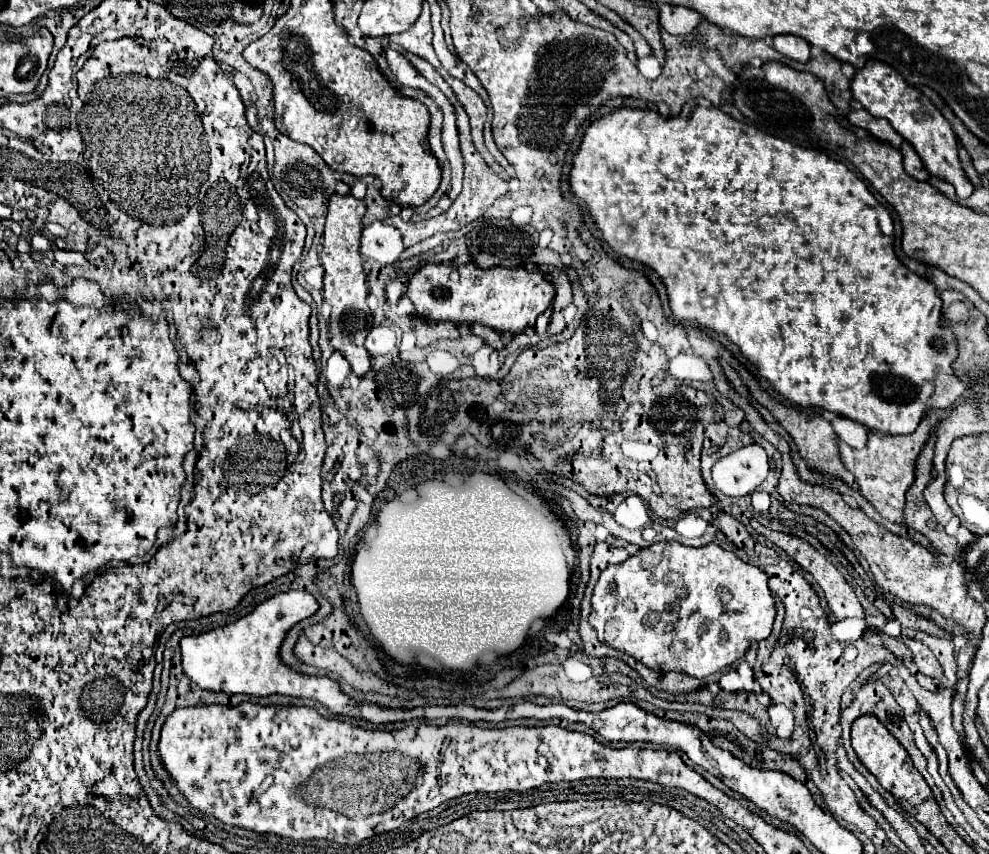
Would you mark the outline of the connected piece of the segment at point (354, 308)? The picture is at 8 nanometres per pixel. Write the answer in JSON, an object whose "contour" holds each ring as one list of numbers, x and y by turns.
{"contour":[[331,195,325,233,323,233,323,251,321,251,321,263,325,267,323,299,331,305,331,319,329,319,331,345,335,351,343,353,343,357,349,361,349,365,357,377,363,377,371,365,369,363,371,357,369,357,363,341,373,327,371,309,367,307,367,301,365,301,367,285,365,285,363,259,359,253,363,215,365,215,363,201,355,199,353,195,345,195,345,197]]}

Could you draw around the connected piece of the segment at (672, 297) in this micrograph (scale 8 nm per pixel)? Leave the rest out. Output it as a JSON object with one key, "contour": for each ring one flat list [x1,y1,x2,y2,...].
{"contour":[[695,97,693,101,687,101,687,103,683,105,681,113,675,115,675,117,663,117,663,115,659,115,657,111,649,111,649,109,617,107,615,111,611,111,609,115,605,115,605,117,593,121,593,123,585,129,585,135,583,135,583,139,581,139,581,145,579,145,579,149,577,149,575,157,573,157,573,165,571,165,571,173,569,173,569,187,571,187,571,193,587,205,587,213,589,213,591,219,595,221,597,229,601,231,603,241,605,241,613,251,617,251,619,255,625,255,625,257,631,259,631,261,637,261,637,263,641,263,641,265,647,265,649,269,653,269,653,271,661,277,661,281,663,281,663,285,665,285,665,289,667,289,669,307,671,307,671,313,673,313,673,319,675,319,675,321,697,321,697,323,701,323,701,325,705,325,705,327,709,327,709,329,713,329,713,331,717,331,717,333,727,335,729,341,733,341,733,343,741,349,743,357,747,357,747,359,755,365,757,373,759,373,761,377,765,377,765,379,773,385,773,389,775,389,777,393,781,393,785,399,789,399,791,403,795,403,795,405,799,405,799,407,819,407,819,409,825,409,825,411,839,413,839,415,843,415,843,417,847,417,847,419,853,419,853,421,865,425,865,427,871,429,871,431,879,431,879,433,885,433,885,435,907,435,907,433,915,431,915,427,919,425,919,421,921,421,921,417,923,417,923,411,925,411,927,407,949,409,949,407,963,395,963,391,967,389,967,379,957,379,955,373,953,373,953,369,951,369,951,363,953,363,955,357,957,357,957,345,955,345,953,333,951,333,951,331,945,331,945,329,941,327,941,299,939,299,937,293,933,293,935,287,933,287,931,283,927,283,927,279,923,279,923,277,911,273,905,265,901,265,901,261,899,261,897,255,893,253,893,219,891,219,889,211,869,193,867,185,865,185,853,171,849,171,849,167,847,167,845,163,831,159,831,157,825,155,823,151,805,149,805,147,799,147,799,145,795,145,795,143,791,143,791,141,785,141,785,139,773,137,773,135,769,135,769,133,763,133,763,131,759,131,757,127,745,125,745,123,733,119,731,115,723,113,723,111,717,109,709,99,703,99,703,97]]}

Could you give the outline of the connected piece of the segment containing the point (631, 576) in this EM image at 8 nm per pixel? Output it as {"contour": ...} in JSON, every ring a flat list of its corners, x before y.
{"contour":[[677,541,653,543,601,573,591,597,589,625,603,645,635,657,653,671,677,671,701,679,731,667,753,643,771,635,775,601,767,581,769,577,759,567,737,559,735,553,723,551,715,543,703,547,687,547]]}

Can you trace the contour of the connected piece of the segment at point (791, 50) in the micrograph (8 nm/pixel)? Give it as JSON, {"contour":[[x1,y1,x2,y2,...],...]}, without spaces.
{"contour":[[777,35,773,39,773,45,785,57,791,57,791,59,801,61,801,63,807,63,809,61,811,45,807,45,805,39,799,39,799,37,793,37,793,35]]}

